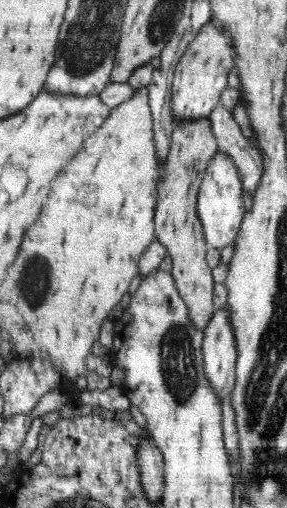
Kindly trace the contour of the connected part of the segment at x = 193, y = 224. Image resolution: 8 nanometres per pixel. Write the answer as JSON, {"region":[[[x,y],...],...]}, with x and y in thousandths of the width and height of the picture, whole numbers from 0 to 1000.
{"region":[[[728,230],[690,232],[690,236],[641,236],[606,244],[599,280],[592,280],[592,301],[575,325],[575,346],[551,372],[547,404],[540,409],[537,439],[544,449],[544,474],[557,476],[582,492],[582,504],[596,508],[596,537],[634,593],[655,604],[659,628],[690,650],[718,646],[732,626],[746,618],[742,579],[746,555],[739,530],[718,516],[721,484],[711,470],[711,449],[686,421],[686,386],[704,362],[714,337],[725,333],[732,315],[756,303],[756,283],[746,262],[735,260]]]}

